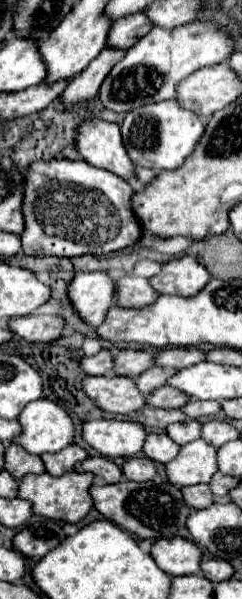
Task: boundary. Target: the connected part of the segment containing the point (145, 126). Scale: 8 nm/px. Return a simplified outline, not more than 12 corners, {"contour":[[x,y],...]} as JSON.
{"contour":[[177,100],[127,112],[135,166],[175,170],[205,122]]}

